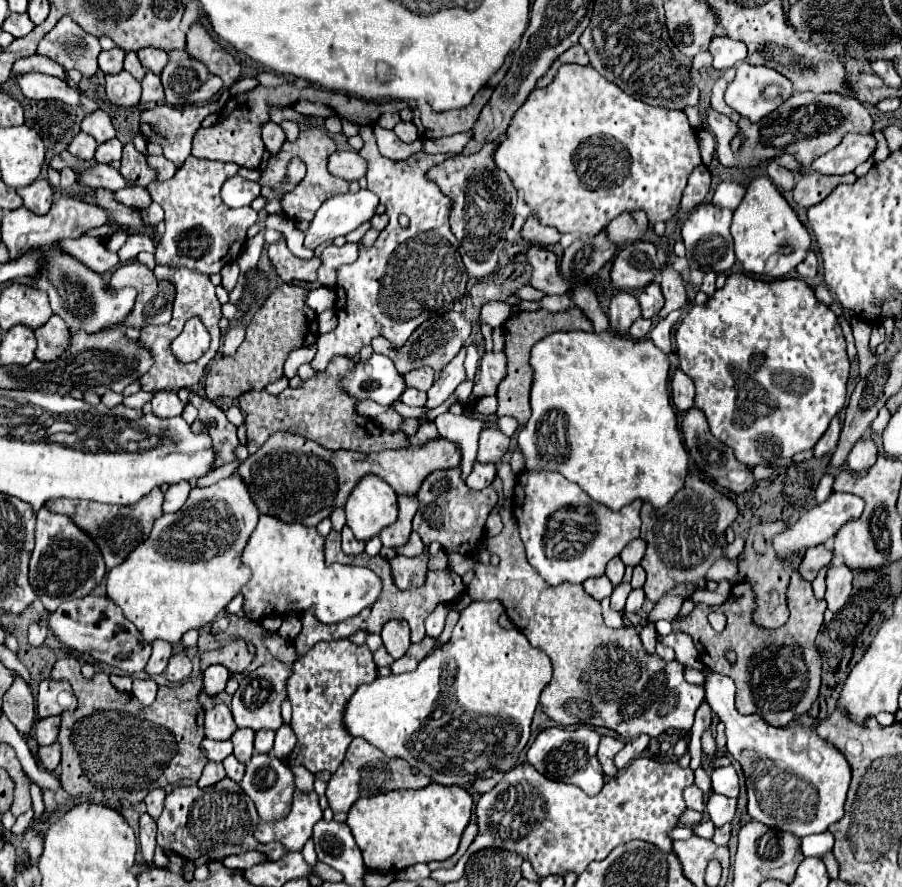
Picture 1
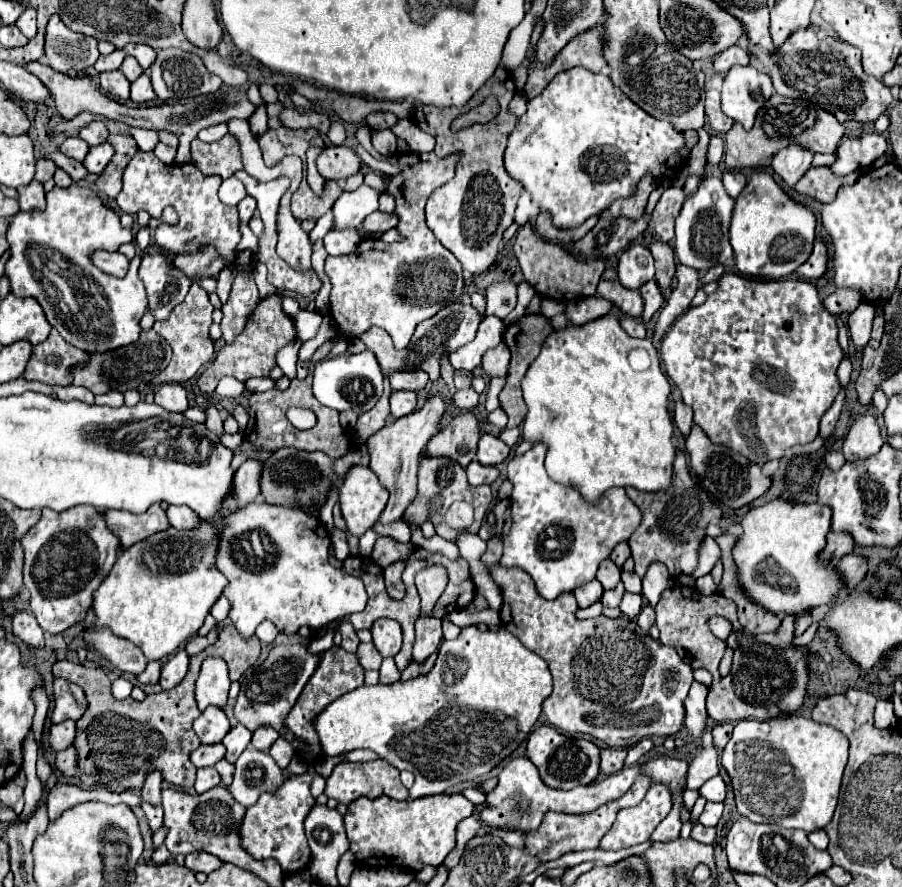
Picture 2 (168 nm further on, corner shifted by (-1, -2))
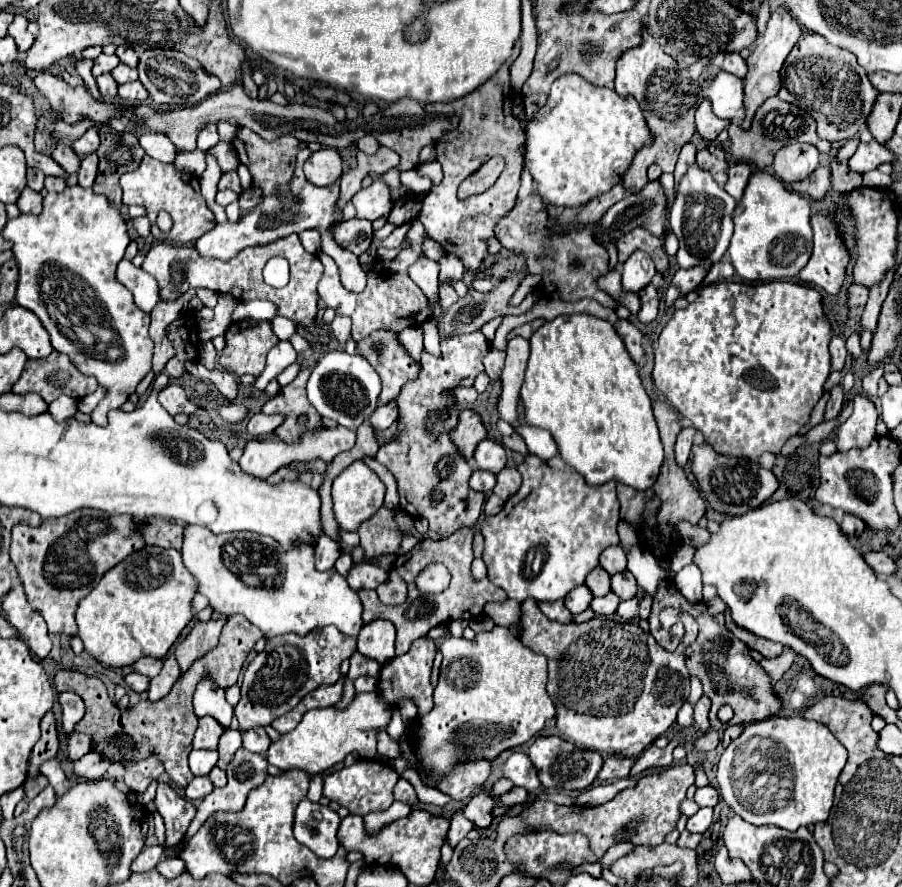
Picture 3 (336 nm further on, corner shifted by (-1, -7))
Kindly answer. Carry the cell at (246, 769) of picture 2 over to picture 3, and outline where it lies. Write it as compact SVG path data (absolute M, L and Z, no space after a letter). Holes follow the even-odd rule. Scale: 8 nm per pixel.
M241 748L231 764L227 766L227 786L215 788L201 804L195 820L191 822L185 834L183 845L199 830L199 826L215 812L235 812L241 810L247 802L249 790L261 786L267 778L267 758L263 754L253 754Z

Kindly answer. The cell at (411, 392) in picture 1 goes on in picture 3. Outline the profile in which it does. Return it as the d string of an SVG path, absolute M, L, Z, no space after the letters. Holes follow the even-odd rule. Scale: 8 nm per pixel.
M393 400L393 402L385 404L385 406L379 406L379 408L371 414L369 422L371 422L371 426L377 428L377 430L387 430L397 418L399 418L399 408L397 408L397 402Z

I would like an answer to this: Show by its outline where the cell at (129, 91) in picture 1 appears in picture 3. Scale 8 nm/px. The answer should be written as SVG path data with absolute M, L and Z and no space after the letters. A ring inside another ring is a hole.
M107 72L107 74L103 74L103 76L97 76L97 86L99 86L99 92L101 92L101 96L103 98L107 98L107 100L115 100L117 98L117 82L115 82L115 78Z

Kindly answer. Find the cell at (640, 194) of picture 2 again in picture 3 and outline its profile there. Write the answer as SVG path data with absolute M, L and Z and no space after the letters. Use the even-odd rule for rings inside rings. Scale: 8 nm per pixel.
M643 26L643 42L625 50L617 60L617 76L615 76L615 90L617 94L631 94L639 102L643 116L647 120L649 130L655 134L655 144L641 148L631 164L631 184L625 182L623 176L623 190L625 194L639 194L645 184L649 184L647 168L651 164L660 166L663 173L673 173L683 144L691 140L695 134L695 120L693 114L703 102L701 84L689 76L689 70L675 62L669 54L661 50L661 46L649 38L649 30Z

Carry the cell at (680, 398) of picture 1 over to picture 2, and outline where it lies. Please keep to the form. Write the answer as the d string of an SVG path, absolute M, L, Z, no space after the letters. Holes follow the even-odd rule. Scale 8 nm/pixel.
M681 401L675 403L675 411L673 411L673 421L677 425L677 429L681 431L681 435L687 439L691 427L693 427L693 413L689 407L685 407Z

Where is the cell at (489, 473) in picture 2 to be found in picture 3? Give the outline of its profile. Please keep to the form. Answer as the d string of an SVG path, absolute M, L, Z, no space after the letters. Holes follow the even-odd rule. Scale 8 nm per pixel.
M475 470L473 476L469 478L469 486L477 492L491 492L495 486L495 474L485 472L485 470Z

